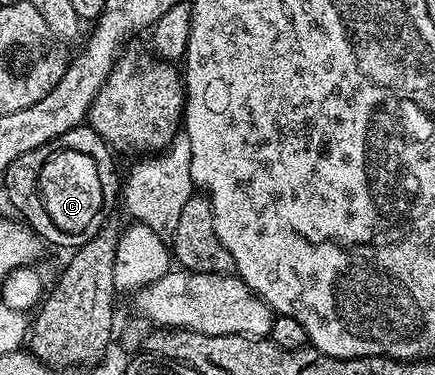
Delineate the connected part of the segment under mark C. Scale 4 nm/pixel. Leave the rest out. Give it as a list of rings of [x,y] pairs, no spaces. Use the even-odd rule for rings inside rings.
[[[68,145],[68,153],[64,155],[60,147],[60,157],[48,163],[48,167],[42,165],[40,173],[36,173],[34,181],[38,209],[34,213],[44,213],[48,219],[54,219],[58,223],[58,231],[72,235],[72,237],[85,237],[87,241],[94,239],[98,231],[106,224],[106,189],[104,179],[100,177],[100,165],[94,159],[94,153],[86,151],[72,151]]]

